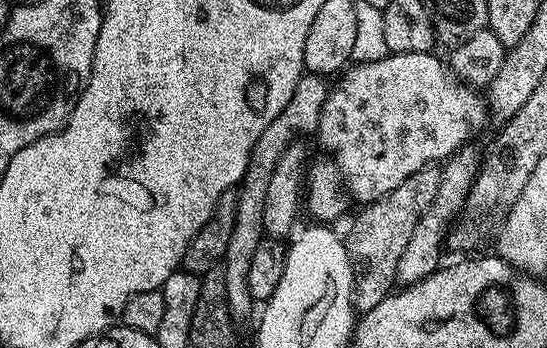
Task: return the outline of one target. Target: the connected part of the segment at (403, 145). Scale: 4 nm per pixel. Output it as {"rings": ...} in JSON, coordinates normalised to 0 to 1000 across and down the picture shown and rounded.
{"rings":[[[717,149],[700,172],[686,172],[684,178],[656,178],[640,187],[636,198],[622,216],[623,239],[603,256],[601,282],[594,293],[594,307],[587,325],[587,342],[580,359],[578,394],[587,397],[587,408],[596,420],[600,440],[611,466],[623,483],[623,497],[634,514],[634,543],[647,572],[653,569],[660,586],[687,580],[707,552],[715,552],[722,540],[729,540],[729,529],[737,529],[737,517],[744,517],[744,506],[759,506],[759,494],[766,494],[775,477],[790,477],[793,471],[812,468],[828,451],[845,420],[859,405],[863,385],[872,385],[887,362],[887,305],[890,316],[890,293],[885,279],[879,282],[870,256],[856,233],[845,230],[819,187],[814,190],[806,178],[799,178],[797,152],[786,149],[744,149],[742,155],[720,155]]]}

